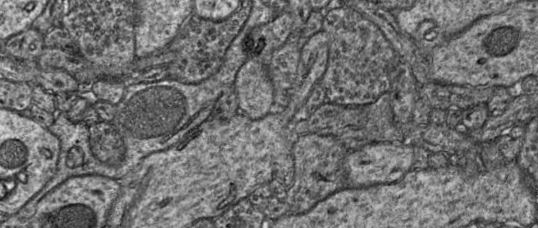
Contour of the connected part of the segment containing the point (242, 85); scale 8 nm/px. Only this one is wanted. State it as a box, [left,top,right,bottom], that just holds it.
[234,58,274,120]

